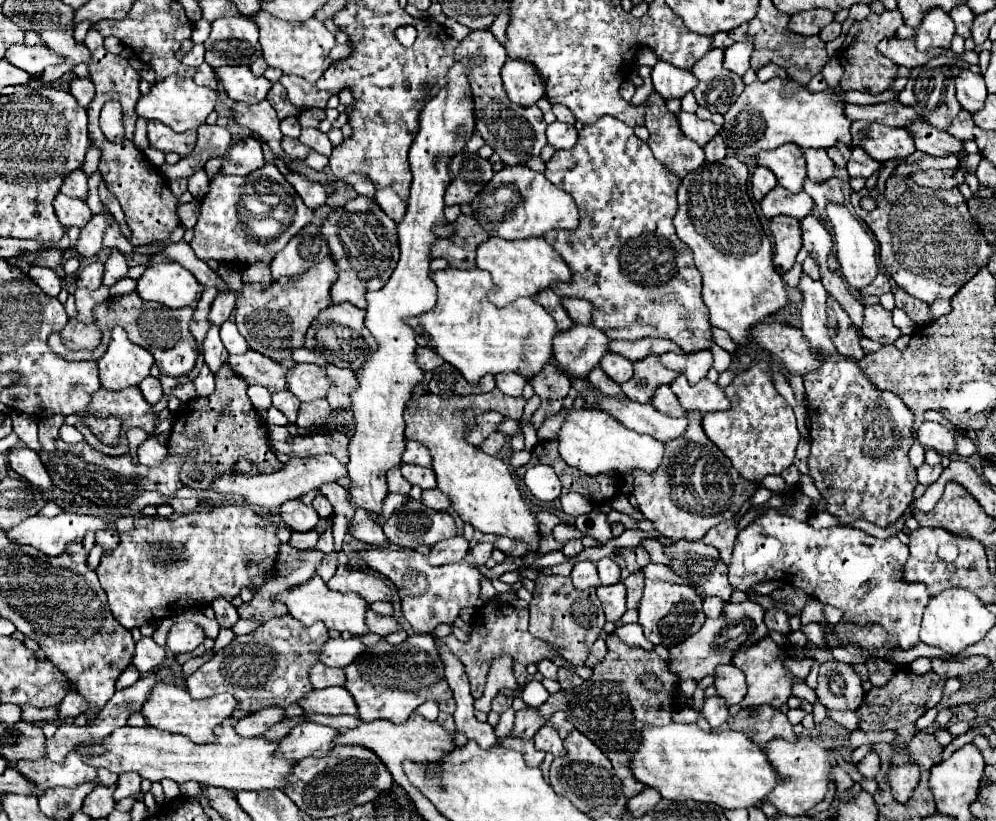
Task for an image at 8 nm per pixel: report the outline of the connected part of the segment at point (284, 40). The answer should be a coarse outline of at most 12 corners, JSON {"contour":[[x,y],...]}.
{"contour":[[250,17],[270,67],[316,83],[336,45],[322,21]]}

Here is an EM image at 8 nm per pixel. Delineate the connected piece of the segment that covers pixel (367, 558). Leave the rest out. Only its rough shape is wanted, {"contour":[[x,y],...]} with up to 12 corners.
{"contour":[[370,545],[356,557],[386,575],[414,631],[434,633],[474,607],[478,567],[434,567],[414,549]]}

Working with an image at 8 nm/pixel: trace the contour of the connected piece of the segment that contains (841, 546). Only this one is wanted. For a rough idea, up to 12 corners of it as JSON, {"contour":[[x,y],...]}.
{"contour":[[768,509],[744,527],[732,589],[788,581],[908,651],[928,591],[908,547]]}

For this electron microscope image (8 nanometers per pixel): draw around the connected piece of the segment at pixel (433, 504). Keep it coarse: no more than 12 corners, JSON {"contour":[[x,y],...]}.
{"contour":[[436,489],[422,493],[422,503],[436,511],[450,509],[450,497]]}

